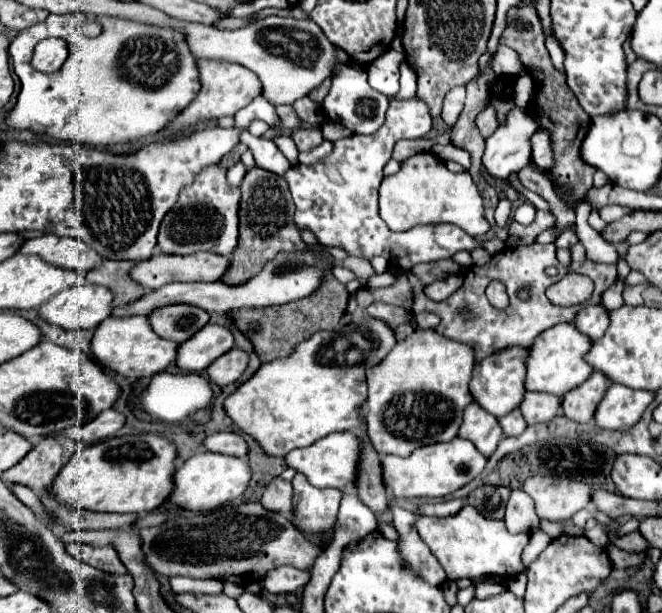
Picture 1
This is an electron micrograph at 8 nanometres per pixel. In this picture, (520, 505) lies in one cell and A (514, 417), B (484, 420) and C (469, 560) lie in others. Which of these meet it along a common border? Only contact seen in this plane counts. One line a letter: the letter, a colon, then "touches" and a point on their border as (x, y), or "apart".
A: apart
B: apart
C: touches (513, 532)

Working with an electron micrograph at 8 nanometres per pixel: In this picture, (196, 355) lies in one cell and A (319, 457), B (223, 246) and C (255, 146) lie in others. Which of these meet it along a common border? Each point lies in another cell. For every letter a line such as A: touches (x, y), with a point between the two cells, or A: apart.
A: apart
B: apart
C: apart

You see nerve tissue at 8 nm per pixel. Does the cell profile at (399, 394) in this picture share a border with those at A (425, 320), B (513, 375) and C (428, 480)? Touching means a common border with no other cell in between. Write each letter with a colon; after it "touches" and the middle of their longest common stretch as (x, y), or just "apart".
A: touches (424, 328)
B: touches (469, 382)
C: touches (418, 447)

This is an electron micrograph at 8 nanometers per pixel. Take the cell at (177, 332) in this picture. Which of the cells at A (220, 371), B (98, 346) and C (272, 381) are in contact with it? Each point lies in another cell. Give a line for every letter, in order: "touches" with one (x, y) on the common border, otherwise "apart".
A: apart
B: touches (157, 334)
C: apart

